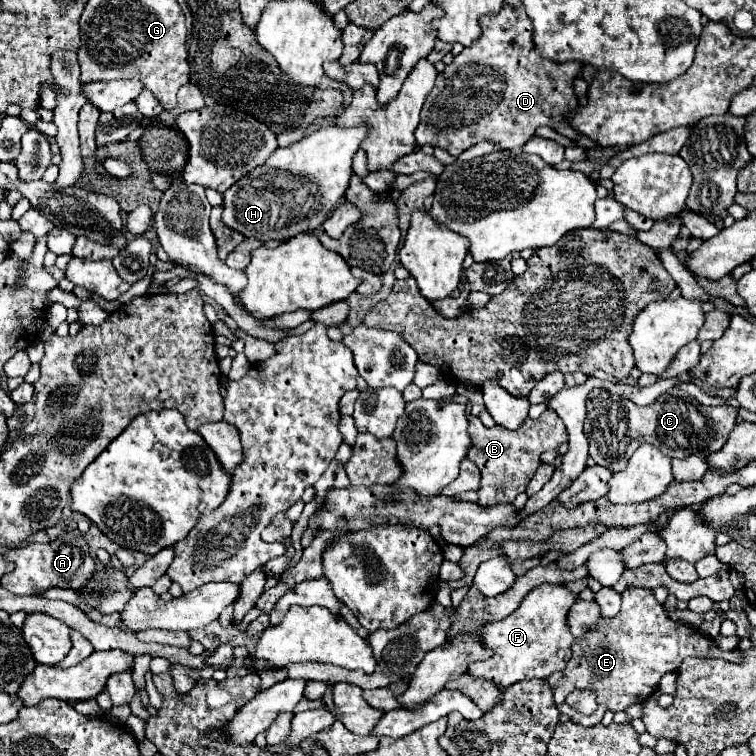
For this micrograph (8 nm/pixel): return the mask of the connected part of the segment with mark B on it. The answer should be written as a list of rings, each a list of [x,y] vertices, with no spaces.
[[[548,409],[538,419],[528,417],[524,425],[518,427],[518,431],[508,431],[498,425],[488,429],[480,423],[480,419],[474,419],[474,423],[470,425],[470,439],[472,439],[472,447],[466,457],[474,461],[482,471],[478,505],[488,507],[498,503],[512,503],[518,493],[524,493],[540,465],[540,455],[548,449],[558,449],[562,443],[566,443],[568,433],[562,419]]]

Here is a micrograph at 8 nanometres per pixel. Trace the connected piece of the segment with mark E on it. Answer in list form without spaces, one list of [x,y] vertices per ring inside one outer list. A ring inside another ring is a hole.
[[[644,587],[626,589],[622,593],[622,607],[620,615],[612,619],[600,619],[586,637],[578,637],[572,645],[572,657],[562,671],[564,677],[552,675],[548,679],[550,687],[554,689],[556,703],[562,713],[566,713],[572,721],[578,721],[586,727],[592,727],[602,721],[604,713],[610,711],[624,711],[634,703],[642,703],[648,699],[664,673],[676,671],[682,659],[686,657],[720,657],[728,663],[738,663],[742,659],[742,651],[722,651],[712,639],[704,637],[698,629],[674,623],[664,615],[662,605],[654,599],[654,593]],[[574,689],[592,689],[598,695],[598,709],[586,717],[580,715],[572,707],[562,707],[568,693]]]

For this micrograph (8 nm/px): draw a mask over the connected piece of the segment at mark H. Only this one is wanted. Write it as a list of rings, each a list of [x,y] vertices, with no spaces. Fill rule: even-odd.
[[[332,125],[326,129],[318,129],[316,133],[288,147],[278,147],[266,159],[262,169],[254,169],[242,179],[246,183],[238,181],[238,185],[232,185],[224,193],[222,223],[242,233],[244,237],[254,237],[260,241],[282,241],[298,233],[312,233],[342,201],[348,179],[352,177],[352,157],[364,137],[364,125],[356,129],[342,129]],[[266,169],[286,169],[286,173],[294,173],[294,177],[306,177],[308,183],[288,183],[288,189],[276,189],[272,183],[262,183],[262,171]]]

